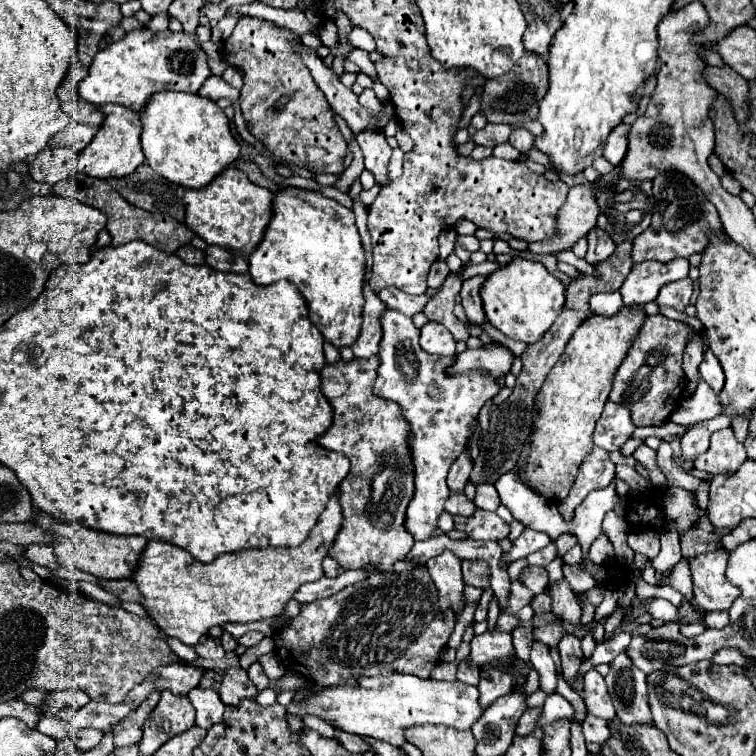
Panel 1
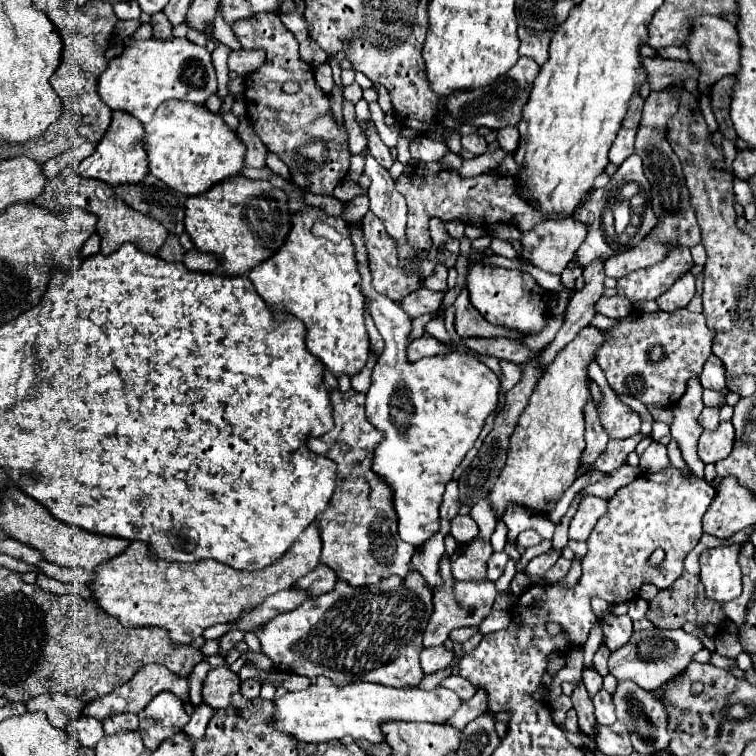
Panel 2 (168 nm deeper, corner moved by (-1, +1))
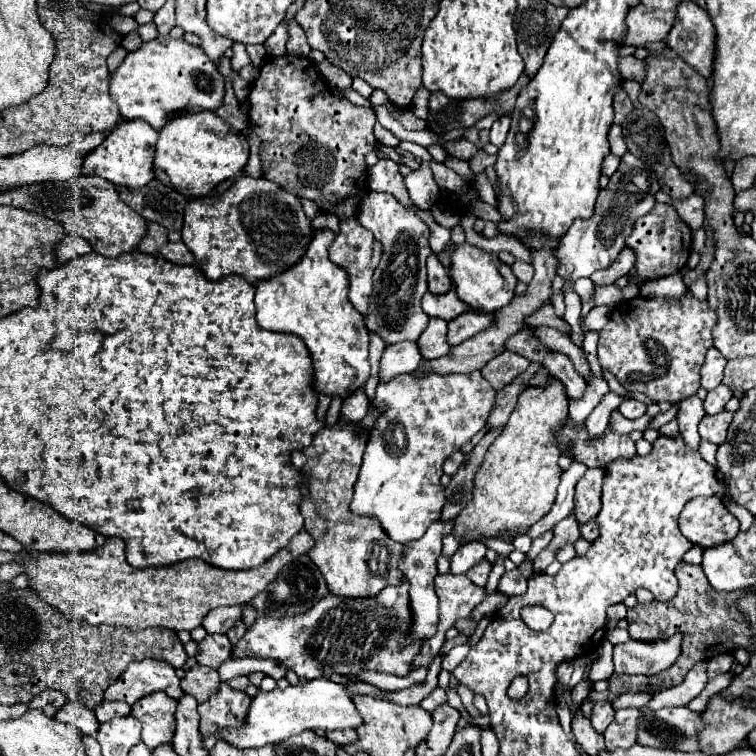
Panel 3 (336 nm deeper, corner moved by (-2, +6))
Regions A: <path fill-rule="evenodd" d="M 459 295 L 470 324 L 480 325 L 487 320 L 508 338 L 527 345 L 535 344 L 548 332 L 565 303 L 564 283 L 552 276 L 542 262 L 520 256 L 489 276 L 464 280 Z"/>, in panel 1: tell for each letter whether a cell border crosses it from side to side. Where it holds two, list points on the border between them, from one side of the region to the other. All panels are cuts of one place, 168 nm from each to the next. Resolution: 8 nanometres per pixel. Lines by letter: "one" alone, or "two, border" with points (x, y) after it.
A: two, border (487, 276), (479, 289), (483, 312), (487, 319)

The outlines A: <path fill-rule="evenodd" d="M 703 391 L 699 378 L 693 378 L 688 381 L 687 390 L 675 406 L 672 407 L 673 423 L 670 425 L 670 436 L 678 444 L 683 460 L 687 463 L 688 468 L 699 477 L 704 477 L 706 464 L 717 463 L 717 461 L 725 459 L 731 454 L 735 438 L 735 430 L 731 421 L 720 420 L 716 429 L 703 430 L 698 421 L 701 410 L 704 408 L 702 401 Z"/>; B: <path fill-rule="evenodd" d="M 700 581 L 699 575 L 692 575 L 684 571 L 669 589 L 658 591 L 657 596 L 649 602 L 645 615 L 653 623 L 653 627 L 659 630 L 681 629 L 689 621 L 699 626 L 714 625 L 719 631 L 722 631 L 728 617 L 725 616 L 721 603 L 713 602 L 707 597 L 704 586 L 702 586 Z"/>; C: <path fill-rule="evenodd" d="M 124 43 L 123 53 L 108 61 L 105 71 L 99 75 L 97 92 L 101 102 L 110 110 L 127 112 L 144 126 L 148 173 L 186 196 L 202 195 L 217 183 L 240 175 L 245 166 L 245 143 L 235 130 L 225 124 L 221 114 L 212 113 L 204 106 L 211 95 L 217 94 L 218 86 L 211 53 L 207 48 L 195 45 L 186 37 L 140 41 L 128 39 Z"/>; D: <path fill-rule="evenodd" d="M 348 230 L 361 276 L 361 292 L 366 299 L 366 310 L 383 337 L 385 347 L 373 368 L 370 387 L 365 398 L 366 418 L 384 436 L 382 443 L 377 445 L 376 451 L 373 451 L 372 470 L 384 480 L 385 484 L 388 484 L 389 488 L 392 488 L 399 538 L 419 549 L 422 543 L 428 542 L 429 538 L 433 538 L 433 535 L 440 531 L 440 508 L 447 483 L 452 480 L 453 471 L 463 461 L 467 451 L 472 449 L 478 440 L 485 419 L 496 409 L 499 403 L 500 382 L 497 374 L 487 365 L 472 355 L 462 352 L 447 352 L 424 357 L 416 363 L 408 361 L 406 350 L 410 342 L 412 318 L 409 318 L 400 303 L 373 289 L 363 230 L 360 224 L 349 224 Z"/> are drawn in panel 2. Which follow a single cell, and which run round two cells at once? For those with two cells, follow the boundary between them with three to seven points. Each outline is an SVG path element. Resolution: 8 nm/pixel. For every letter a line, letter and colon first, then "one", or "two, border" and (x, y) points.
A: two, border (703, 430), (697, 441), (697, 454), (705, 464)
B: one
C: two, border (203, 105), (188, 100), (165, 100), (154, 111), (150, 120), (144, 126)
D: one

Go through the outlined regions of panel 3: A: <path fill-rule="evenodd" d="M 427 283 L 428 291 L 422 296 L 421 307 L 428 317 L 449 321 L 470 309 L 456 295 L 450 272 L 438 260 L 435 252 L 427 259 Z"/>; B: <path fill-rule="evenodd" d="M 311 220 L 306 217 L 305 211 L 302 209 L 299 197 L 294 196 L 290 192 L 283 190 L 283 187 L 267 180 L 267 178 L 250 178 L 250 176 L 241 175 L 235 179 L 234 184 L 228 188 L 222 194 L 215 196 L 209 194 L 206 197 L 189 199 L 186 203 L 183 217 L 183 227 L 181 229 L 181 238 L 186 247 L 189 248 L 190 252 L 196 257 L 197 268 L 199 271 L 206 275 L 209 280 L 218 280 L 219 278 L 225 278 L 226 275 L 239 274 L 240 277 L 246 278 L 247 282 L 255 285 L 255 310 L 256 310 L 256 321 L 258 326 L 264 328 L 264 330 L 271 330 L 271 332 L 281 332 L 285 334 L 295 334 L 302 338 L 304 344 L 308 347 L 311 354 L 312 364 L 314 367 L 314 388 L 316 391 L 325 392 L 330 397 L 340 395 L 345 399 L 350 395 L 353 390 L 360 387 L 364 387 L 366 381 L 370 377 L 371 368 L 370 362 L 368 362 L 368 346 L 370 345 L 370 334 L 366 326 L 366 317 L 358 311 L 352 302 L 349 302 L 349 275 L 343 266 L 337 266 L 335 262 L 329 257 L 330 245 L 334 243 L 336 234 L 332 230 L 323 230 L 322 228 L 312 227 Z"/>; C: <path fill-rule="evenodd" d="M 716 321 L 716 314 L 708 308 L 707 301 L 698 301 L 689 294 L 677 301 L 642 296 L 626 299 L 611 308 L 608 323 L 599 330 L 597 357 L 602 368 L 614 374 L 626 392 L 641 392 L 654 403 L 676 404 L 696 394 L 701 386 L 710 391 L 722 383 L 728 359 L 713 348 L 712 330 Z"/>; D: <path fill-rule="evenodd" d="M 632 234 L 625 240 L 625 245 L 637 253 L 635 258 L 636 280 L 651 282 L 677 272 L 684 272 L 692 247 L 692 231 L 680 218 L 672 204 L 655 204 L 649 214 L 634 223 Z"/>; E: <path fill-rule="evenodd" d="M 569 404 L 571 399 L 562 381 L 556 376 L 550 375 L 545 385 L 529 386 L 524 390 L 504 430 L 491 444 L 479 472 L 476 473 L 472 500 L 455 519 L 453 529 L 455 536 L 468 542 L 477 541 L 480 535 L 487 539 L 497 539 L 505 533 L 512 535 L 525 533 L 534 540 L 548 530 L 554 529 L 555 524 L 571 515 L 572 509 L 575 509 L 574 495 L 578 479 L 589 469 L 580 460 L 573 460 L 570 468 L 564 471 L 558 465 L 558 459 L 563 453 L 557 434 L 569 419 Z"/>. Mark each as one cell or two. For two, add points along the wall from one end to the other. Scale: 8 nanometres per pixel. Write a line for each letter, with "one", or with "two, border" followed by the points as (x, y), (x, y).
A: two, border (453, 288), (444, 293), (428, 291)
B: two, border (313, 229), (305, 249), (292, 265), (281, 272), (259, 279), (254, 284)
C: two, border (712, 347), (705, 353), (705, 359), (701, 365), (701, 385)
D: one
E: two, border (562, 471), (555, 489), (556, 496), (550, 509), (525, 532)

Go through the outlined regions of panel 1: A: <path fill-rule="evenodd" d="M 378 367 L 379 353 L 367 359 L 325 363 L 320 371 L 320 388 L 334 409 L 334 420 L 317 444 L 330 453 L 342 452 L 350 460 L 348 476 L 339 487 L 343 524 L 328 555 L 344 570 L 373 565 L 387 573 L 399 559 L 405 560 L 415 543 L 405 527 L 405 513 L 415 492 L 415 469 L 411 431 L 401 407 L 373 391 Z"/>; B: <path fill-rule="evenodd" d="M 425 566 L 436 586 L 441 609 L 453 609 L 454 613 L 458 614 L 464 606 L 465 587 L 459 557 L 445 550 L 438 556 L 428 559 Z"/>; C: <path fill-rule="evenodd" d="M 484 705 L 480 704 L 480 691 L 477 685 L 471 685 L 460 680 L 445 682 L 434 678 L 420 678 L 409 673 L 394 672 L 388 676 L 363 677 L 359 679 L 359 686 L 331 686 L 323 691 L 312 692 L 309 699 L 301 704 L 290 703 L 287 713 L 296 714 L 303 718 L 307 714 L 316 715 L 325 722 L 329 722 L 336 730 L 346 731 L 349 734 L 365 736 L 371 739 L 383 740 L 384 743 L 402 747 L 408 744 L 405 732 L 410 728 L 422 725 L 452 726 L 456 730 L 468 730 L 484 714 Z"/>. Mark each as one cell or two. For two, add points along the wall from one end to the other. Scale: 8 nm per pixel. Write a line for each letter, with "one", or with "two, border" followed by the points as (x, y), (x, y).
A: one
B: one
C: one

